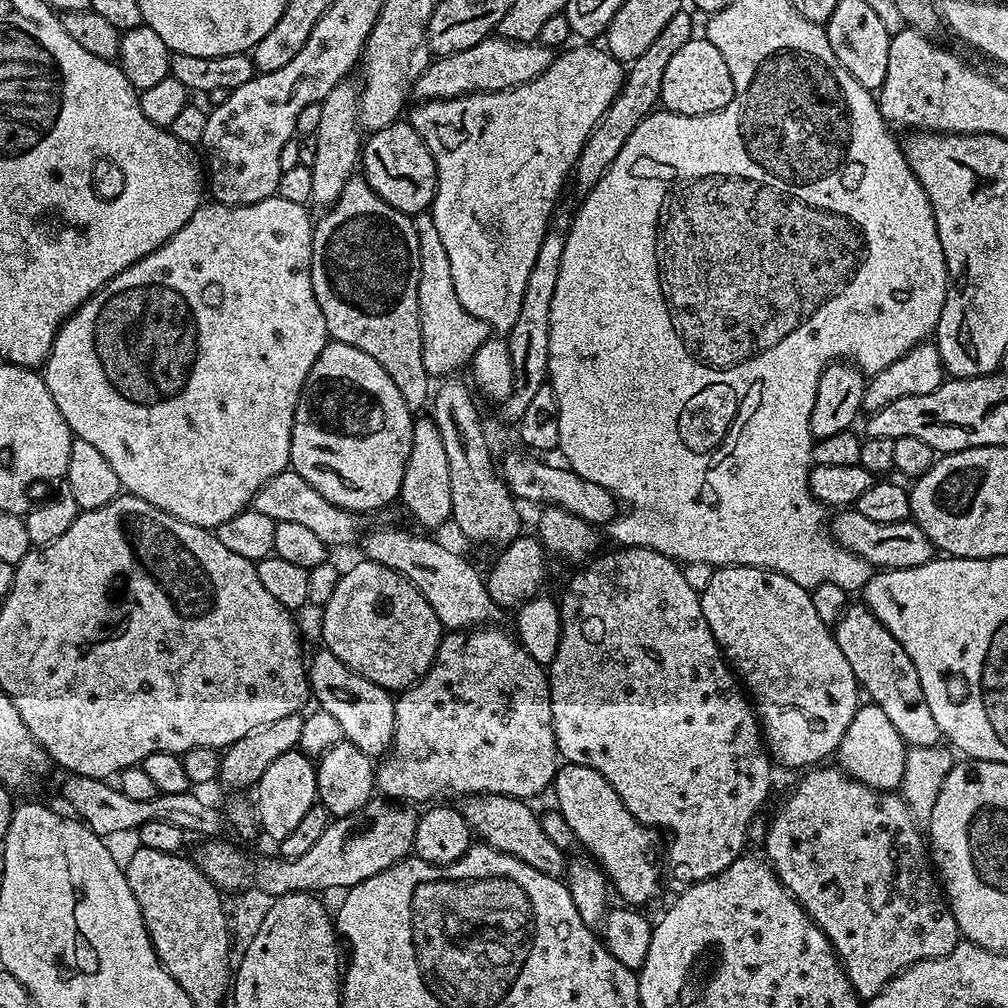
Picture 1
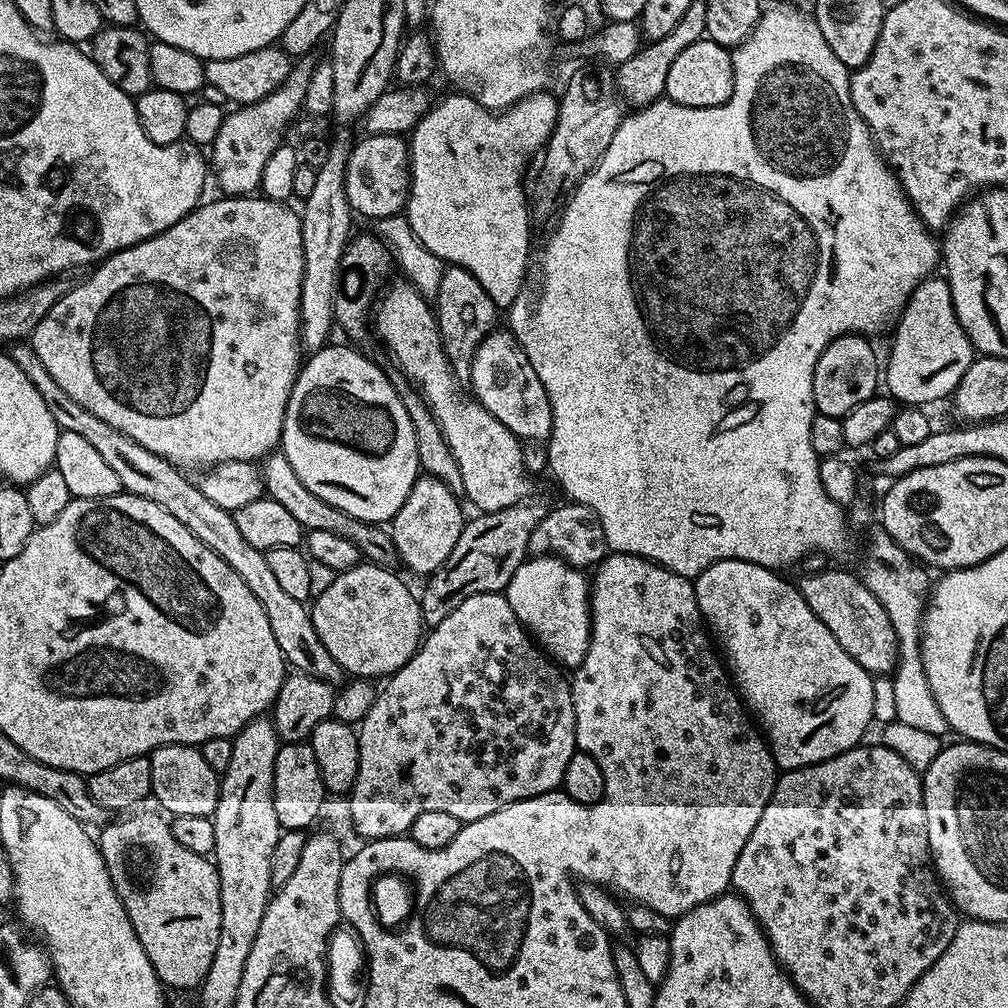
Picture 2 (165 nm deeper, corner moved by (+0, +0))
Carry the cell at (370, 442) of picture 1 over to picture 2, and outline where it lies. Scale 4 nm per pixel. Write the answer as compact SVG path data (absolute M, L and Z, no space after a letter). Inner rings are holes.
M329 343L311 353L296 374L296 381L286 406L279 447L290 462L294 474L322 502L350 514L355 520L383 525L398 514L406 494L421 475L414 426L406 406L396 393L389 373L384 373L372 360L344 344Z

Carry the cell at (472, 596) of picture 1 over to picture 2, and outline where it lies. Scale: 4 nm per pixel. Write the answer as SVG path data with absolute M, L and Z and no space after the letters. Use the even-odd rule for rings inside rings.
M273 450L263 457L262 475L267 499L279 502L299 522L301 529L308 532L327 530L330 534L339 534L342 538L350 538L350 542L354 542L354 546L360 551L361 557L365 561L385 566L397 563L398 557L396 548L392 545L392 537L381 525L368 524L365 520L355 520L350 514L322 502L322 498L318 498L318 494L311 492L302 482L302 478L298 478L298 474L294 474L283 451Z

